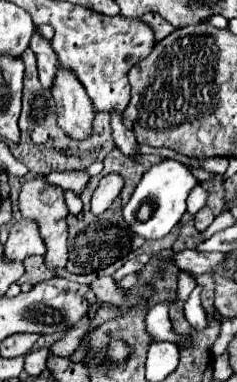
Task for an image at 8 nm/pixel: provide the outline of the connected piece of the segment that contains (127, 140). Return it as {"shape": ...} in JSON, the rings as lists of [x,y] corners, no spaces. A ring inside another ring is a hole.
{"shape":[[[109,111],[111,115],[111,129],[113,129],[113,139],[119,147],[119,151],[123,155],[129,155],[129,157],[135,157],[137,155],[137,141],[133,137],[133,131],[129,131],[125,125],[123,125],[123,113],[121,115],[113,115],[113,111]]]}

